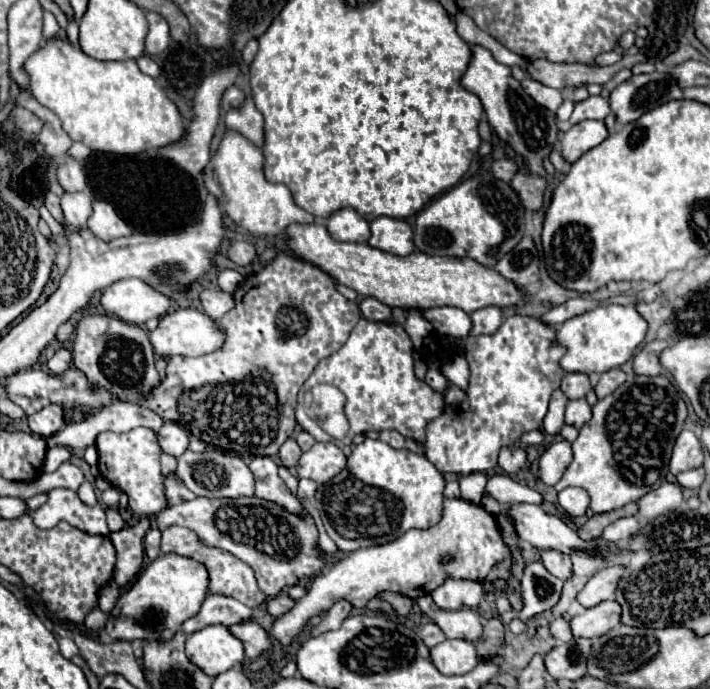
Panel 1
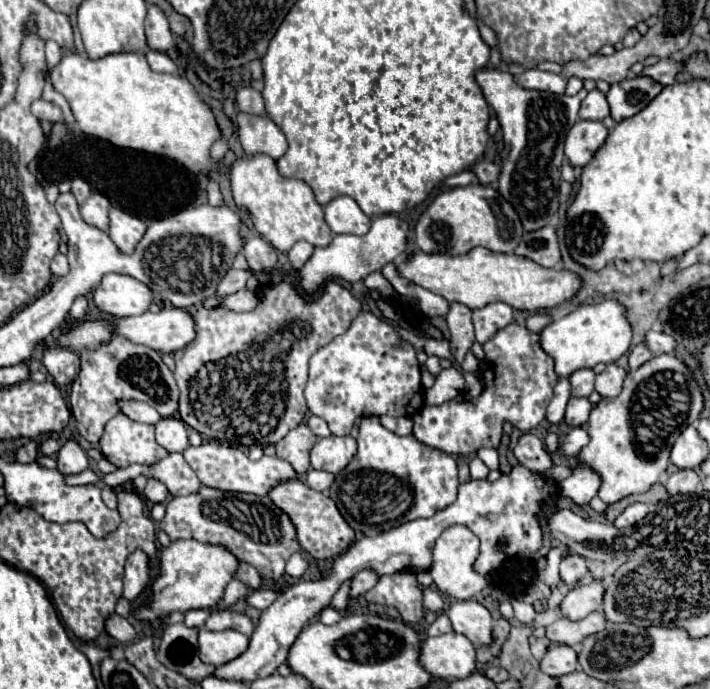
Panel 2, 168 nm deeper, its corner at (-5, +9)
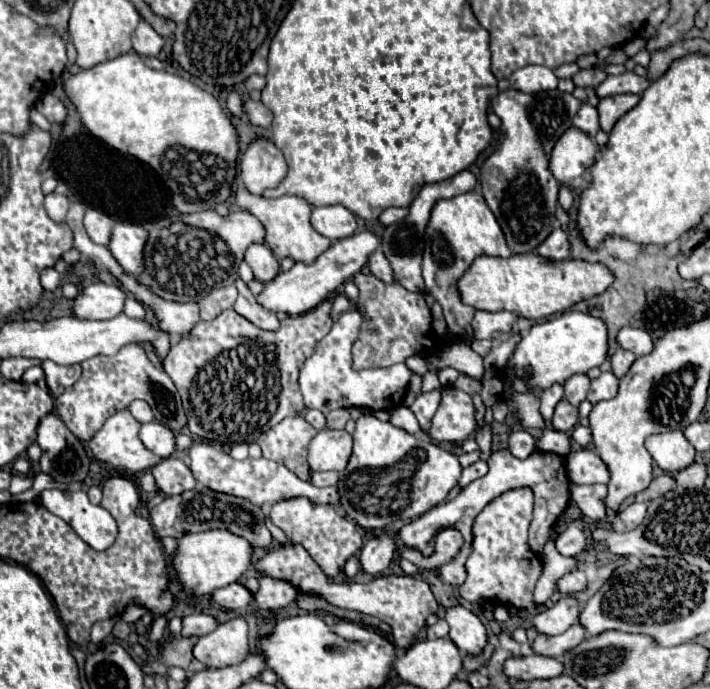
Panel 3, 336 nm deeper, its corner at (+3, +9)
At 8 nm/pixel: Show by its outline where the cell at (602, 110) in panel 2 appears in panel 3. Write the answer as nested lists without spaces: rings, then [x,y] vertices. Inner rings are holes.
[[[582,103],[580,109],[578,109],[578,113],[576,113],[574,127],[582,129],[582,131],[588,133],[590,137],[594,137],[596,131],[600,129],[600,125],[598,125],[598,109],[592,107],[590,103]]]

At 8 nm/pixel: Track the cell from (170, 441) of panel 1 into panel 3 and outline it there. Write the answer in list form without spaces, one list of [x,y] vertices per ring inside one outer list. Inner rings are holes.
[[[158,421],[142,423],[140,437],[142,437],[142,443],[162,459],[170,457],[176,449],[176,439],[174,439],[172,429],[168,429],[166,425],[162,425]]]

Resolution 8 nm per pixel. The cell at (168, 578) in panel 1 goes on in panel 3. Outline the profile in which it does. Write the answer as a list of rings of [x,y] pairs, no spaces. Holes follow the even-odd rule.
[[[204,531],[204,533],[186,533],[178,539],[178,547],[172,555],[172,569],[182,585],[192,593],[192,599],[198,603],[204,597],[212,597],[216,589],[222,589],[242,577],[242,573],[250,567],[252,559],[252,545],[230,533],[230,531]]]

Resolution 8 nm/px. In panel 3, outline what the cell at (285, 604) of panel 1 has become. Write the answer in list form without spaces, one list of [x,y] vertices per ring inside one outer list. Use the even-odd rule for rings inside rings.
[[[232,583],[212,593],[212,601],[230,611],[244,611],[254,603],[254,595],[240,583]]]

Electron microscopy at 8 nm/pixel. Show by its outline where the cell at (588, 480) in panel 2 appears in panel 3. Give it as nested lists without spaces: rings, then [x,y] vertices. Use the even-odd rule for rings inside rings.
[[[576,449],[568,455],[566,461],[568,479],[574,485],[594,485],[594,483],[608,483],[610,473],[602,459],[590,449]]]

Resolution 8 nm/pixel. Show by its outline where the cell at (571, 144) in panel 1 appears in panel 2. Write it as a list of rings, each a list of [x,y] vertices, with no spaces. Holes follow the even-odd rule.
[[[578,121],[568,137],[564,153],[572,167],[584,167],[604,145],[608,129],[600,121]]]

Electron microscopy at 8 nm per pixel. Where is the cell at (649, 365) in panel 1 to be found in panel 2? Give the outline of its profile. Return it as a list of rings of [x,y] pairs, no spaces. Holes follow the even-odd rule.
[[[644,343],[636,345],[630,355],[628,355],[628,365],[630,365],[630,371],[636,371],[642,363],[646,363],[648,359],[652,357],[652,353],[648,353],[648,347]]]

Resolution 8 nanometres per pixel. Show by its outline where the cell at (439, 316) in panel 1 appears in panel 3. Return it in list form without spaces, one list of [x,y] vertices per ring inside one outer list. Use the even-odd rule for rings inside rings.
[[[380,249],[370,257],[368,267],[372,271],[374,277],[378,277],[384,283],[396,283],[396,277],[392,273],[392,265],[388,265],[388,259],[384,257],[384,253],[380,253]]]

